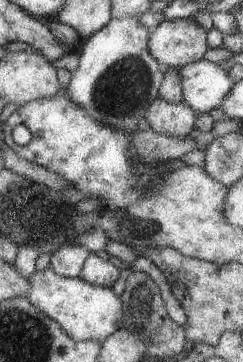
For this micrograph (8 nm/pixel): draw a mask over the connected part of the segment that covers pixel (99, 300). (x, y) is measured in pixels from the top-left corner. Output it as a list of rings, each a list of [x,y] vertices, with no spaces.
[[[50,269],[35,271],[26,280],[30,282],[26,300],[56,321],[76,342],[96,340],[102,343],[122,326],[123,302],[113,288],[100,288],[79,277],[64,278]]]

